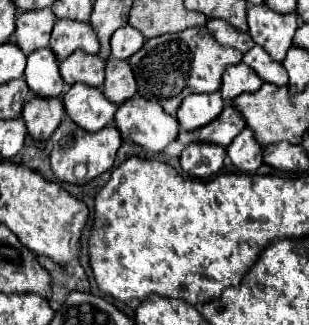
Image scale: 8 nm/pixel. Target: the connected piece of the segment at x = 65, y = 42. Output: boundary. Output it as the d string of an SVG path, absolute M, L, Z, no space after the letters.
M59 19L53 27L49 49L57 55L57 61L63 61L77 49L83 49L85 53L97 53L99 41L97 35L93 35L91 25Z

